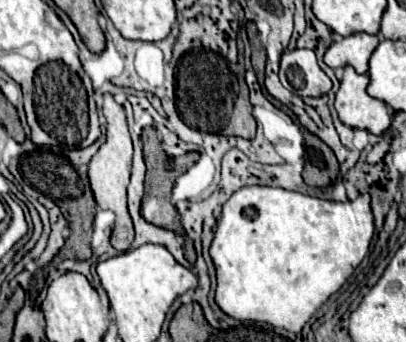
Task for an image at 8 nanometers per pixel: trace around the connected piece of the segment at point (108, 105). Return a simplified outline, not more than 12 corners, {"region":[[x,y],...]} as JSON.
{"region":[[104,94],[106,142],[90,160],[98,208],[116,214],[112,246],[126,252],[132,140],[124,108]]}

